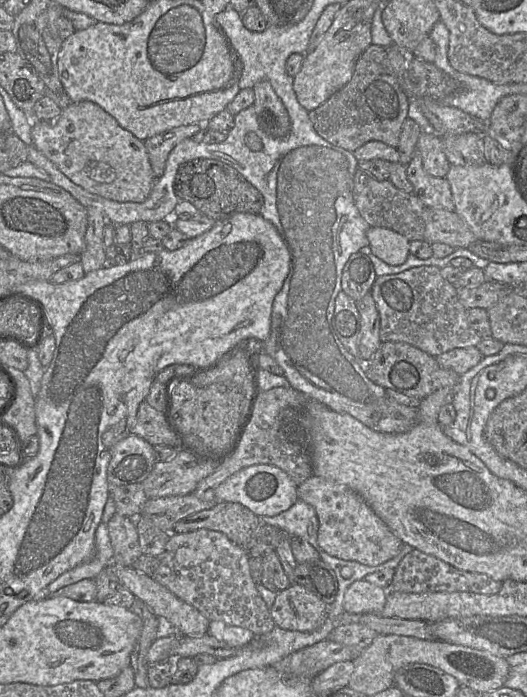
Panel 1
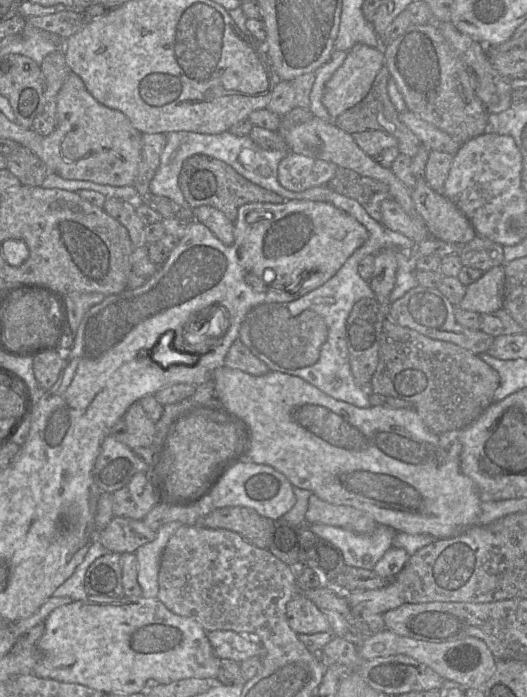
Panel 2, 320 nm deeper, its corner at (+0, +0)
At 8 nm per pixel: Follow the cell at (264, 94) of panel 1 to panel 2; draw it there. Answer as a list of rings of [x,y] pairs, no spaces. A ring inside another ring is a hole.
[[[318,117],[302,123],[287,133],[284,138],[289,151],[305,155],[314,159],[324,160],[336,164],[338,167],[351,169],[358,174],[370,177],[385,183],[394,199],[402,209],[412,217],[419,218],[412,197],[411,189],[407,188],[392,172],[391,168],[385,168],[368,156],[354,141],[351,134],[338,128],[333,121],[327,122]]]

